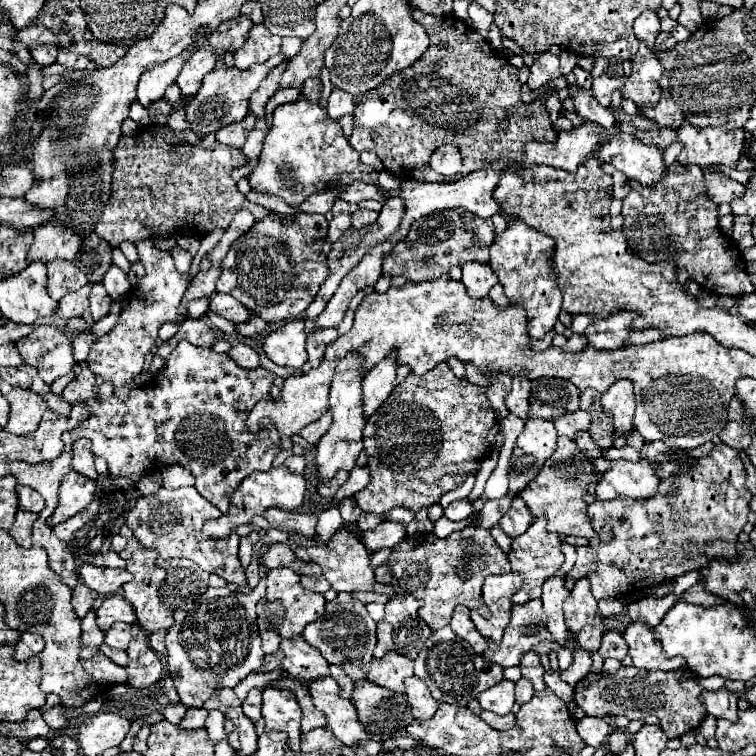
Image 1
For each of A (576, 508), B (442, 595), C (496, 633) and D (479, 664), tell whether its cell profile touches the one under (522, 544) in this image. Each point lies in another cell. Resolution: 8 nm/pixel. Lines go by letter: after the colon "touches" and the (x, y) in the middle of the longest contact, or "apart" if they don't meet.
A: touches (545, 525)
B: touches (509, 562)
C: touches (520, 587)
D: apart

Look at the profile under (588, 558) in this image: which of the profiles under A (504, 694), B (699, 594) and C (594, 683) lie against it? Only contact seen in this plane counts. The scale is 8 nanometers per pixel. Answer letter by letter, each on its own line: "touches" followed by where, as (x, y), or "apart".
A: apart
B: apart
C: apart

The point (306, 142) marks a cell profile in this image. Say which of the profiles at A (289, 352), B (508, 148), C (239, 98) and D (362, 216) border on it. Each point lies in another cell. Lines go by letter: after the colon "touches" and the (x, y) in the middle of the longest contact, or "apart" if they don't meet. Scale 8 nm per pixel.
A: apart
B: touches (351, 146)
C: apart
D: apart

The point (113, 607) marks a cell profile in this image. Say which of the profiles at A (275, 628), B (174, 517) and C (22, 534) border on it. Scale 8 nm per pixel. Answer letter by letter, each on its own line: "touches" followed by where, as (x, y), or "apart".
A: apart
B: apart
C: apart

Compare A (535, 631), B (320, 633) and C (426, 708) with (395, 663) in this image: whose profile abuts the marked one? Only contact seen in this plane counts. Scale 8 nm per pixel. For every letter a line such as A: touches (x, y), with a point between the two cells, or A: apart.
A: apart
B: touches (369, 667)
C: touches (404, 681)

